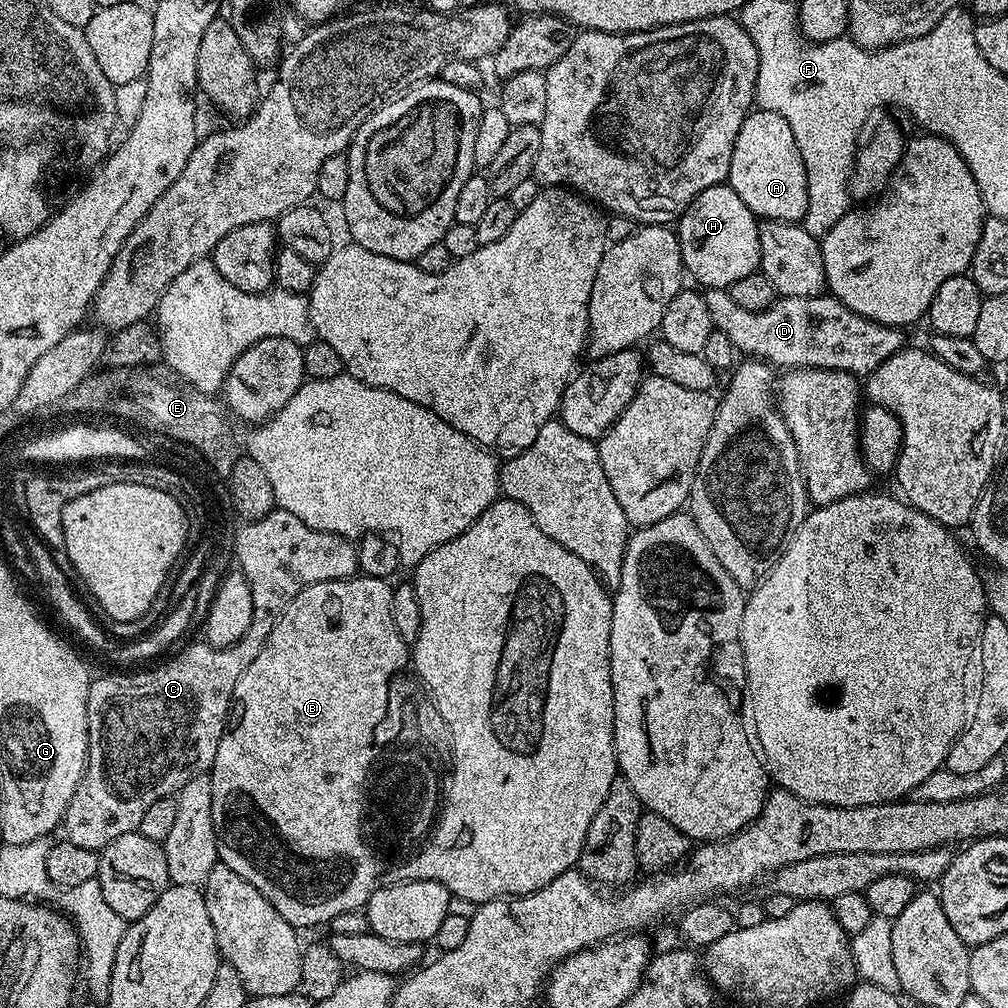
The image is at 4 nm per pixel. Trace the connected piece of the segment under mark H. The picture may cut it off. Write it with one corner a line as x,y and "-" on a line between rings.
726,182
702,190
702,194
695,196
679,213
674,228
685,273
704,288
727,289
738,282
738,278
746,278
746,274
757,271
760,266
759,229
758,217

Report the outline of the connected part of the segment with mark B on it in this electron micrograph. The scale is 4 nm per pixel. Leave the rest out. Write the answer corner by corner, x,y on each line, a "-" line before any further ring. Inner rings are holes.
357,574
347,580
327,580
326,582
318,582
314,586
306,586
306,590
302,590
302,594
298,594
298,598
294,598
294,602
290,602
290,606
286,606
286,610
278,618
278,622
274,626
274,630
270,630
270,634
266,638
266,642
262,646
262,650
258,650
258,658
254,658
254,662
250,662
250,666
246,666
246,674
242,674
242,678
238,678
238,682
234,686
234,694
232,695
232,707
230,715
222,734
222,742
218,742
218,754
214,754
214,762
210,769
212,778
212,793
214,794
214,806
212,813
214,814
214,826
216,827
216,845
218,846
218,854
220,855
219,863
226,865
230,870
234,870
234,874
238,874
242,878
246,878
246,882
250,882
250,886
254,886
254,890
258,890
258,894
262,894
262,898
266,898
266,902
270,902
270,906
274,906
274,910
278,910
278,914
282,914
282,918
286,918
286,922
290,922
293,928
303,930
303,928
316,928
319,924
324,926
331,925
332,920
338,914
342,914
346,910
354,910
355,908
363,909
367,905
370,894
378,884
372,881
372,863
366,858
362,848
358,846
358,838
355,836
355,827
351,819
351,809
349,808
350,800
356,798
355,788
362,786
364,781
364,764
368,765
368,750
371,746
372,737
374,736
375,727
383,720
383,716
387,710
387,692
390,690
390,682
393,677
401,671
400,668
410,660
410,648
406,641
398,634
398,630
394,626
394,618
392,617
392,590
393,585
388,580
382,578
374,578
373,576
365,576

